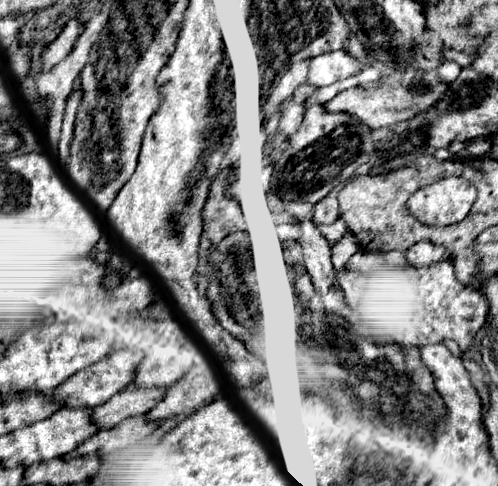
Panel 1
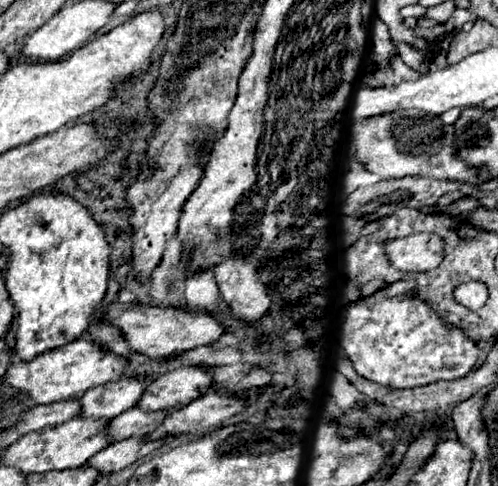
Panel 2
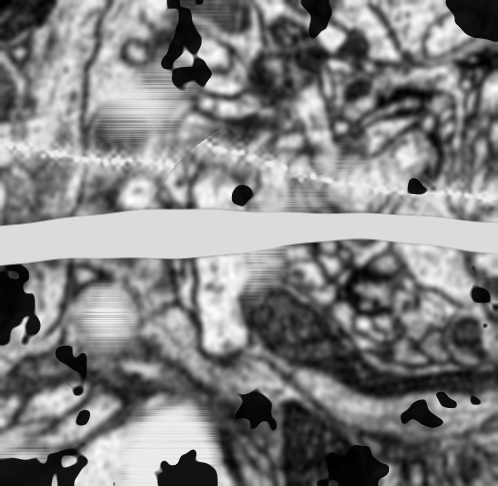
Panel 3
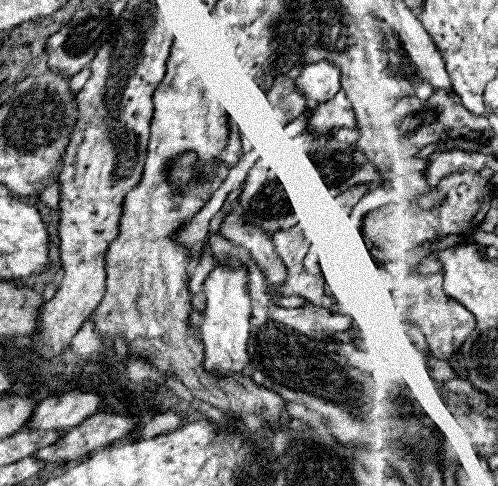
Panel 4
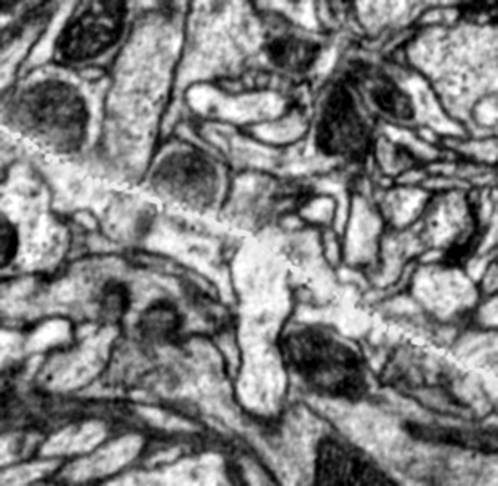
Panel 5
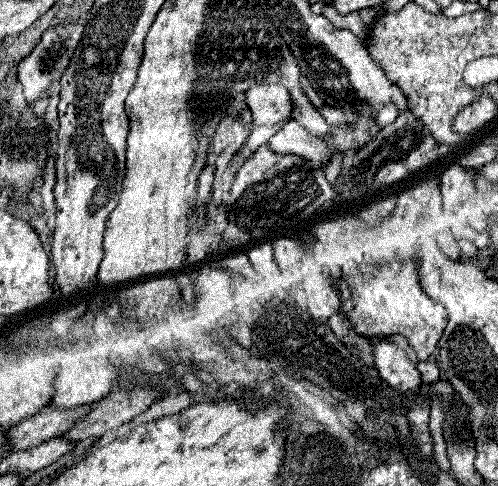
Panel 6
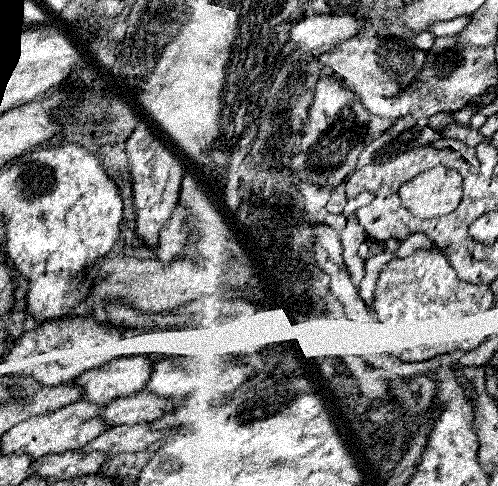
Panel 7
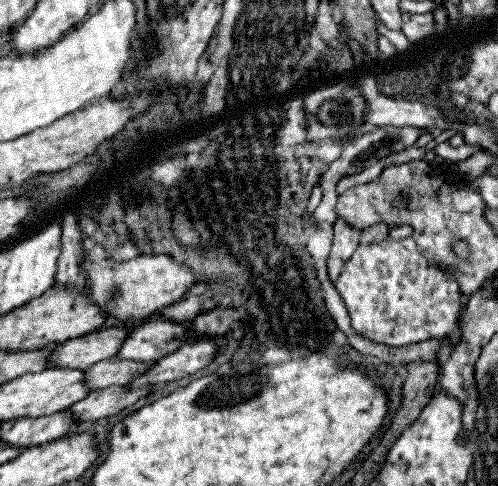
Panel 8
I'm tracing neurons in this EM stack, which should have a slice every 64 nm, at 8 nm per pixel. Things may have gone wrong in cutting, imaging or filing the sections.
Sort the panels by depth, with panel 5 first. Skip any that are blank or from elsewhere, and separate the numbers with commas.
5, 3, 4, 6, 1, 7, 2, 8

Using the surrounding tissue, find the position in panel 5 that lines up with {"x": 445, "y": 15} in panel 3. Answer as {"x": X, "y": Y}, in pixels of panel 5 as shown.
{"x": 491, "y": 93}

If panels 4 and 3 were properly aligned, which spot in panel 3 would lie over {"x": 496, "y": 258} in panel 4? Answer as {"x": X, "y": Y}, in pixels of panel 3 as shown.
{"x": 464, "y": 214}

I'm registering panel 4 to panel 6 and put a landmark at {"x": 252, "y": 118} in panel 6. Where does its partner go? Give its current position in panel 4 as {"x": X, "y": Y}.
{"x": 310, "y": 93}

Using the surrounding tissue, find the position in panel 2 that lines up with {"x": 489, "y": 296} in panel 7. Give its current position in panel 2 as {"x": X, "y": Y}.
{"x": 476, "y": 351}

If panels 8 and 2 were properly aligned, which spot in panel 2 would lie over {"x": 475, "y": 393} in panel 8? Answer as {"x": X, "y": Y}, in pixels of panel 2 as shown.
{"x": 493, "y": 437}

